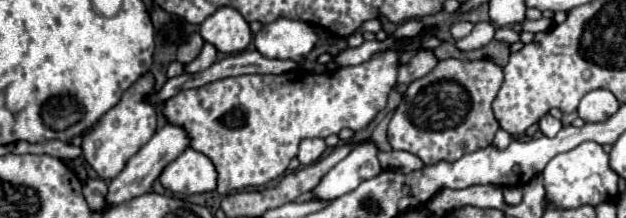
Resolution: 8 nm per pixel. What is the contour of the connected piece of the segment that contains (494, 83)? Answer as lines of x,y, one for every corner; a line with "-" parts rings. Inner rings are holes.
488,59
440,61
434,71
408,85
398,111
388,125
388,141
392,149
418,155
426,165
440,161
454,163
462,155
492,145
494,133
500,129
492,101
504,81
502,67

